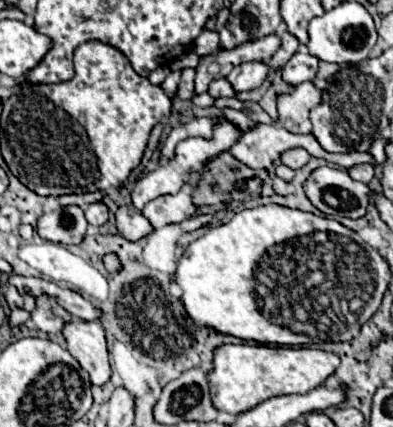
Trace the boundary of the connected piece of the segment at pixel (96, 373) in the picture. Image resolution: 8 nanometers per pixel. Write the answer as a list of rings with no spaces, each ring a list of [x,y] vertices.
[[[72,318],[62,328],[66,348],[80,366],[90,374],[92,384],[104,384],[110,378],[110,364],[108,364],[108,350],[106,350],[106,336],[100,322],[92,320],[78,320]]]

